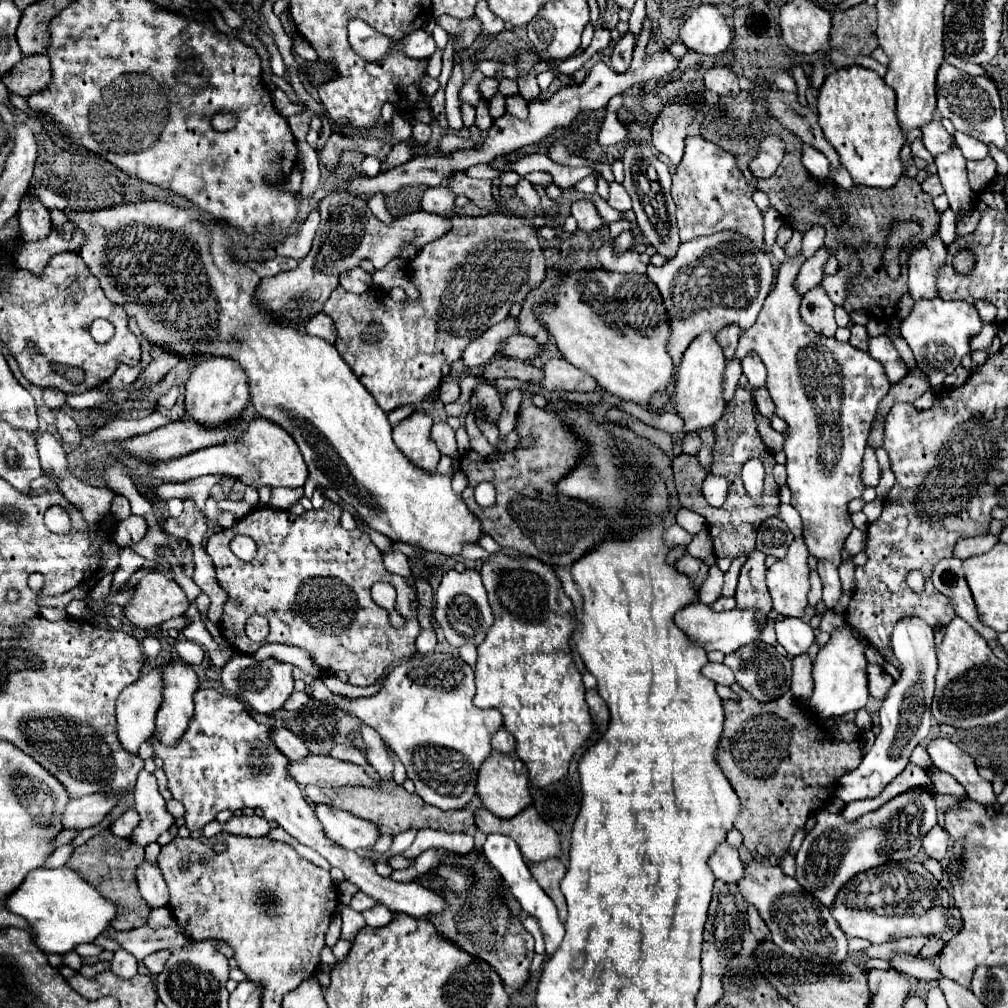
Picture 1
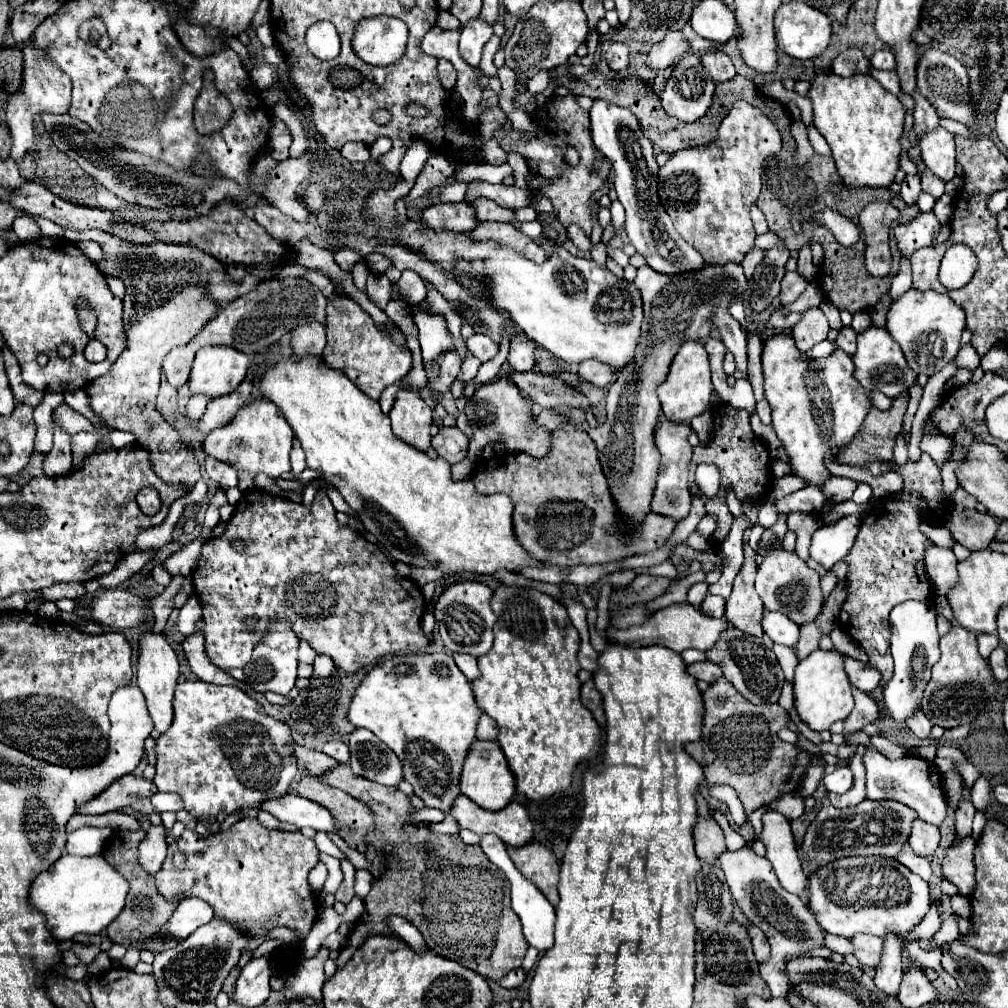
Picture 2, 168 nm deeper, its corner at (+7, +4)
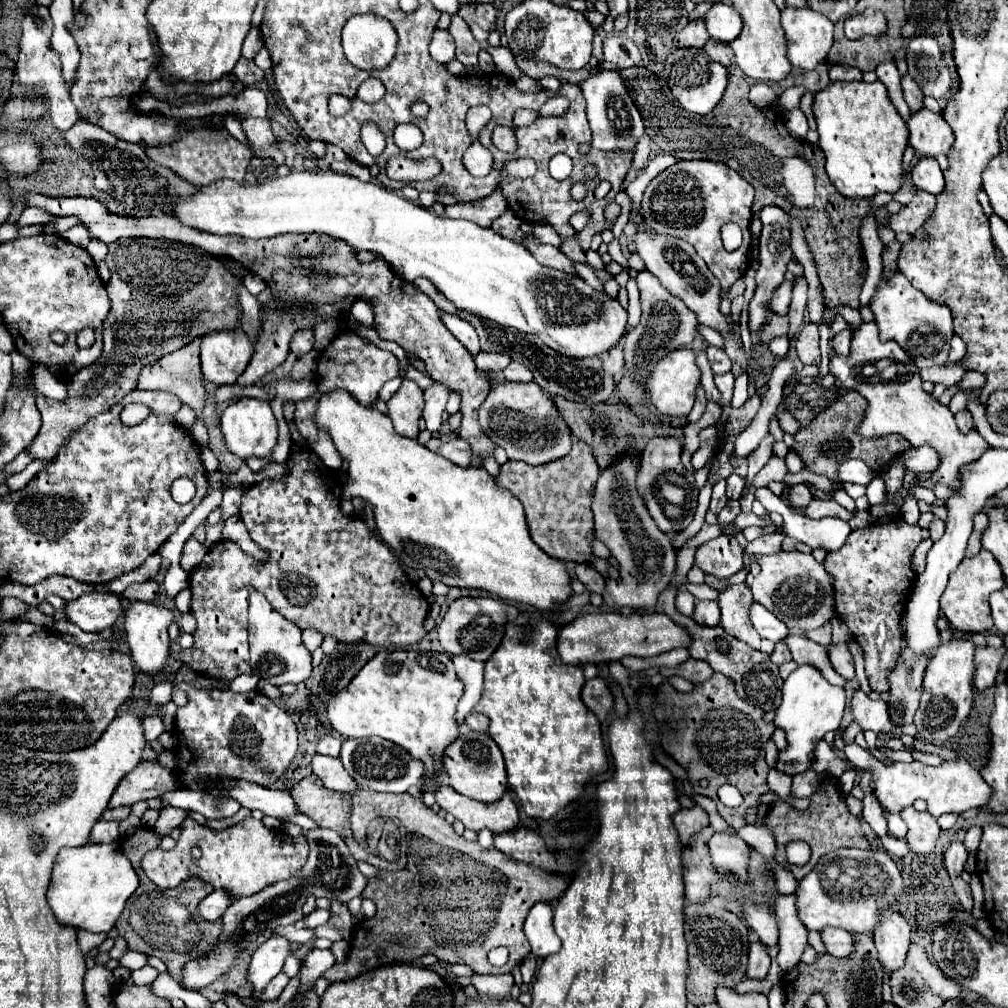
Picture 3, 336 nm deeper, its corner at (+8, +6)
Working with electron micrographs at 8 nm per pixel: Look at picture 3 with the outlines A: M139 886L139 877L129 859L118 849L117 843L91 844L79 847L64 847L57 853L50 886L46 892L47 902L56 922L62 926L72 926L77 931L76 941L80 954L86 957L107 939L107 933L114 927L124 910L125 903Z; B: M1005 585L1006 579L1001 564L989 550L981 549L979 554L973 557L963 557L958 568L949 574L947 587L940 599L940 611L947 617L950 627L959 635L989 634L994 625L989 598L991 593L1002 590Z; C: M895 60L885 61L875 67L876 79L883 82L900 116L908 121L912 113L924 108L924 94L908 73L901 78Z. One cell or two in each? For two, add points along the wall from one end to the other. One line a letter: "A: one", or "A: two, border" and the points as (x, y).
A: two, border (78, 931), (82, 929), (106, 934)
B: one
C: two, border (902, 78), (900, 83), (903, 98), (907, 107), (912, 112)

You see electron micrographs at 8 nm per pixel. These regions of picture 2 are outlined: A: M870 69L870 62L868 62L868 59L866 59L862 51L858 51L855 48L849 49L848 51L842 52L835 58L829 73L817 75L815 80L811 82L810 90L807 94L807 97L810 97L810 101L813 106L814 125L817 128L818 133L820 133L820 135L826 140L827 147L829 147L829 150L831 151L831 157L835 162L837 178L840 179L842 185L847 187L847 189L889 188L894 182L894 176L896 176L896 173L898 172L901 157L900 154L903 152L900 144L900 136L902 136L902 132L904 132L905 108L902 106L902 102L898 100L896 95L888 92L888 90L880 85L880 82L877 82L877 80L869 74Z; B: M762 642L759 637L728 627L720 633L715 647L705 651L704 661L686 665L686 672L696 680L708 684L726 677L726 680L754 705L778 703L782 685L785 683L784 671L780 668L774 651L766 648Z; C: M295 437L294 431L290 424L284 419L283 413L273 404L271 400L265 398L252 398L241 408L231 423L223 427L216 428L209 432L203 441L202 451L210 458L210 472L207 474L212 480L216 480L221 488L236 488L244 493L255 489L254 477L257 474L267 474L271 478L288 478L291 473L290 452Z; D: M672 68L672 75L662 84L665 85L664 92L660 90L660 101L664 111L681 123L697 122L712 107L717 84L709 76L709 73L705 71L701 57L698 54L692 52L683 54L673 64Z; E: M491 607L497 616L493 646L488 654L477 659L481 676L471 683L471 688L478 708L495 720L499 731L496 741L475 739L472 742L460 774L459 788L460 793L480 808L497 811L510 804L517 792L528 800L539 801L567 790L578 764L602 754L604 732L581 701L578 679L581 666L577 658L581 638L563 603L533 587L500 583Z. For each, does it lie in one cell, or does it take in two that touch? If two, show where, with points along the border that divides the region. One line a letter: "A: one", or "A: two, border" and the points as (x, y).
A: two, border (830, 72), (843, 76), (849, 76), (854, 73), (868, 74)
B: two, border (705, 659), (713, 661), (721, 669), (723, 676)
C: two, border (209, 457), (229, 463), (237, 471), (239, 486)
D: one
E: two, border (496, 740), (515, 779), (515, 789), (517, 791)

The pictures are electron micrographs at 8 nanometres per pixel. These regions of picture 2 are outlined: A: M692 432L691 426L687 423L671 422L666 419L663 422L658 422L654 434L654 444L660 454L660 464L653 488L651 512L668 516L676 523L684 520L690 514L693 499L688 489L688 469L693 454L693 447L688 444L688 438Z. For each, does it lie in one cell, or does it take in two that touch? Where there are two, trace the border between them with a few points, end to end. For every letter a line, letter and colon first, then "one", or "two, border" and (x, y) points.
A: one

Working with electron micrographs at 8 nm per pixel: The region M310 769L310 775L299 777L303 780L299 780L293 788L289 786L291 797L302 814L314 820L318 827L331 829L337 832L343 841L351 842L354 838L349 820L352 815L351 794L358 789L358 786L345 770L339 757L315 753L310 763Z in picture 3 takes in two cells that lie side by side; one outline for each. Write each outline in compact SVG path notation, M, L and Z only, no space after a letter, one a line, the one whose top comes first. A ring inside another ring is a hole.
M315 753L310 763L310 769L328 790L351 795L354 790L358 789L339 757Z
M310 775L299 777L293 788L289 786L291 797L295 800L299 810L318 827L337 832L345 842L353 840L351 830L351 795L344 792L334 792L323 786L319 778Z

